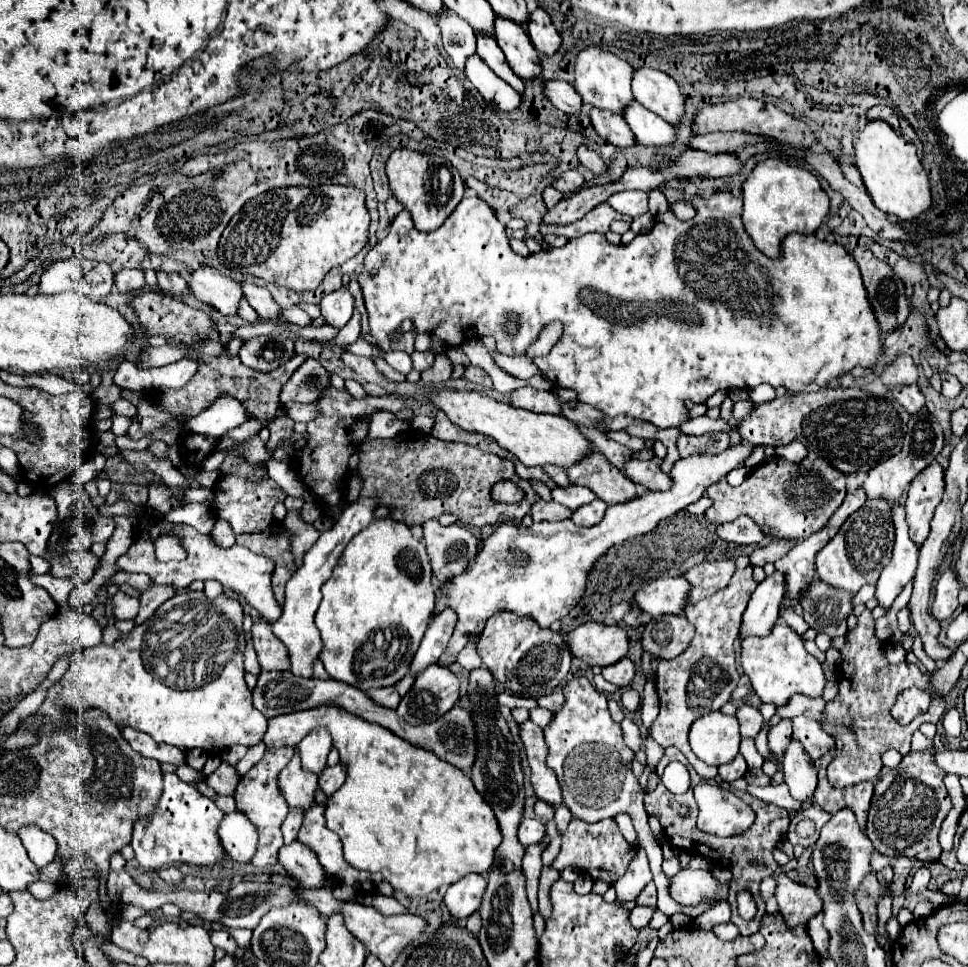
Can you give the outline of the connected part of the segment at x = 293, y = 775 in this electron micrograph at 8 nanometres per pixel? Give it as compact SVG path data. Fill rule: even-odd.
M297 753L293 755L291 763L279 773L277 787L287 801L289 809L299 809L301 813L307 813L313 807L315 791L317 791L317 777L313 773L305 773L301 769Z

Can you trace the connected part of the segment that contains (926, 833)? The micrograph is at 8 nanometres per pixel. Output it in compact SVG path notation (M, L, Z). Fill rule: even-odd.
M907 753L897 769L883 769L875 783L875 793L869 809L867 837L873 847L887 857L915 857L933 863L941 855L937 841L939 827L951 809L949 793L943 785L945 771L941 771L929 753Z

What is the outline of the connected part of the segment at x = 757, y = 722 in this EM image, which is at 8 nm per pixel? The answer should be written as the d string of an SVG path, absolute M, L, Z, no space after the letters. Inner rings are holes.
M741 705L739 709L737 709L737 715L735 715L737 719L739 719L739 725L741 725L741 737L749 737L749 739L755 739L759 733L761 733L761 729L763 729L763 717L761 717L761 713L755 709L755 707L751 707L751 705Z

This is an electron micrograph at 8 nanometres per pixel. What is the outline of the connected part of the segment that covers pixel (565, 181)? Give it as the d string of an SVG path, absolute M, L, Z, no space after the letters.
M573 169L573 171L565 171L565 173L561 175L561 179L559 179L553 187L559 189L561 193L565 193L565 195L571 195L571 193L577 193L583 185L585 185L583 175Z

